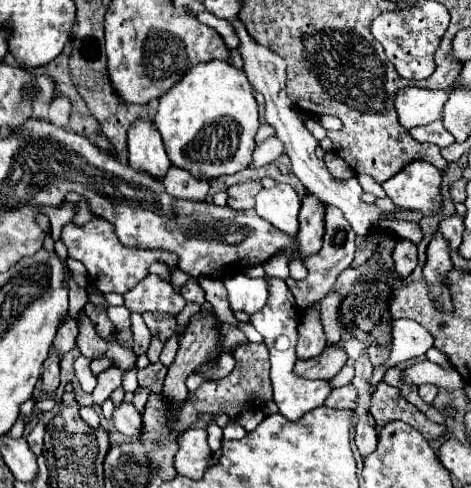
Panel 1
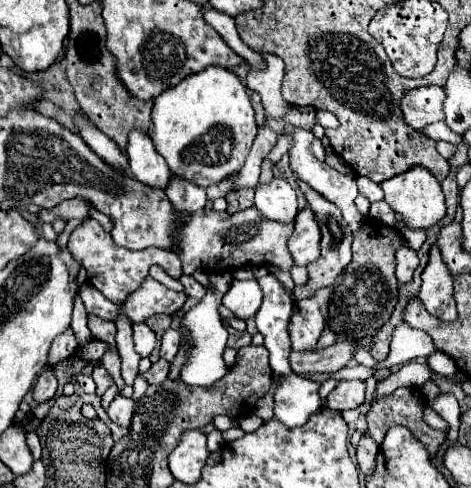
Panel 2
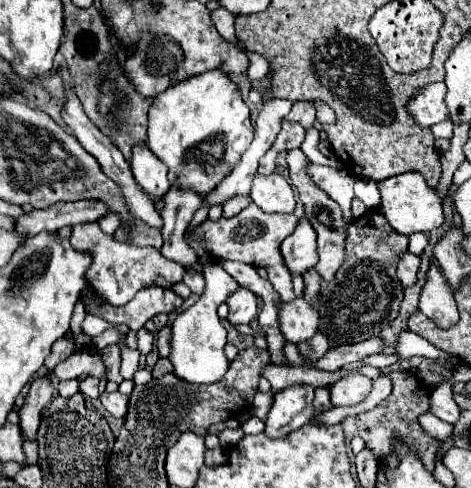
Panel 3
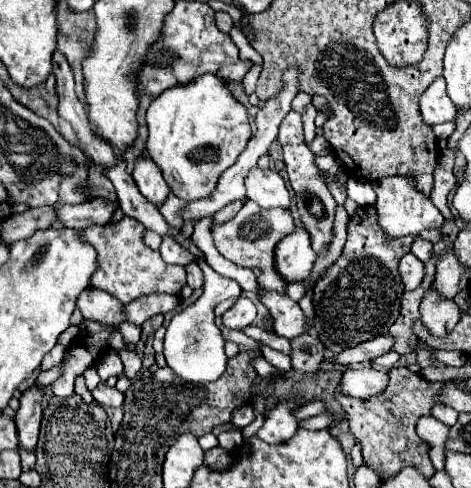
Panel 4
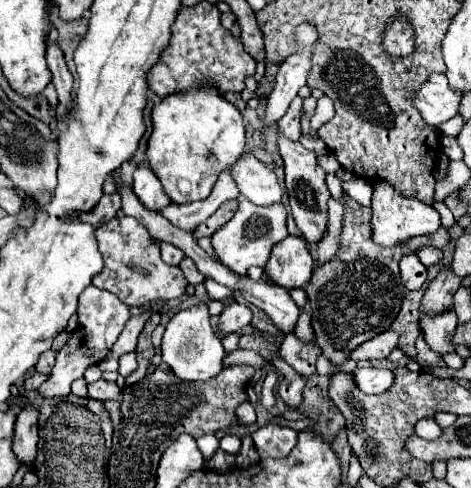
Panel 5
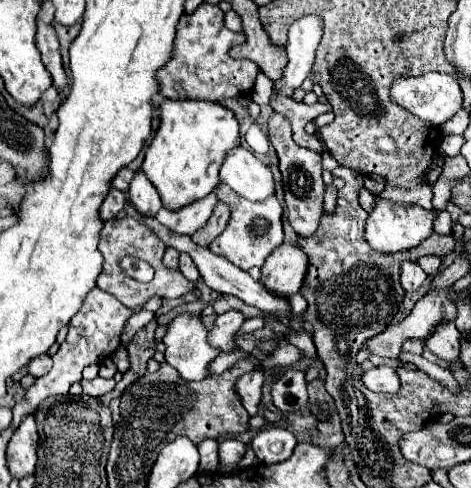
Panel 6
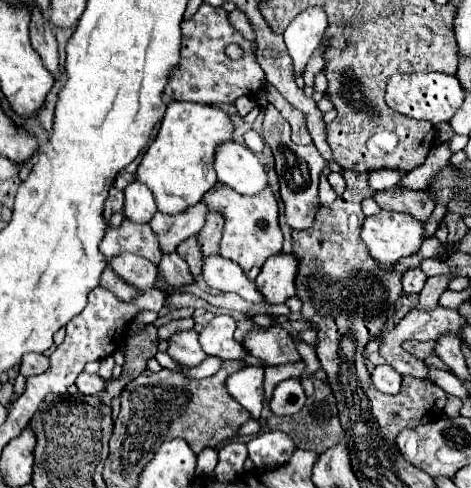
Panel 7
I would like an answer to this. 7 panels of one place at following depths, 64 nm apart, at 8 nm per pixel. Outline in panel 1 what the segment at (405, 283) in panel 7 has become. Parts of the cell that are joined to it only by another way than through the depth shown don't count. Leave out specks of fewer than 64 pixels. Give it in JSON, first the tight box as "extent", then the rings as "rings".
{"extent":[392,238,416,278],"rings":[[[404,238],[396,240],[396,248],[392,250],[394,258],[394,268],[398,270],[400,276],[408,278],[410,272],[416,268],[416,244]]]}

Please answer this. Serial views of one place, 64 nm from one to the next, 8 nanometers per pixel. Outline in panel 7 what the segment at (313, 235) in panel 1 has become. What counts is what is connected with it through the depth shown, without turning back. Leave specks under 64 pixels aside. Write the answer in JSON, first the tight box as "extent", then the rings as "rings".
{"extent":[256,252,298,304],"rings":[[[280,252],[276,256],[270,256],[256,278],[256,286],[264,296],[264,300],[268,300],[268,304],[282,304],[290,296],[294,296],[296,272],[298,260],[294,254]]]}

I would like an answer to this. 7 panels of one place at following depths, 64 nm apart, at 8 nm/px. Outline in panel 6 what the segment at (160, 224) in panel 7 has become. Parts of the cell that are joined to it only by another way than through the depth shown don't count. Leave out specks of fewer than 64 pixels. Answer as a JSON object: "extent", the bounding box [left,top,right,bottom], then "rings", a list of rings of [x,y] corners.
{"extent":[156,192,218,236],"rings":[[[212,192],[210,196],[202,198],[202,200],[196,200],[180,210],[168,210],[168,208],[162,208],[156,218],[168,226],[172,232],[176,234],[188,234],[192,236],[198,228],[202,228],[208,218],[212,216],[212,210],[214,206],[218,204],[218,196],[216,192]]]}

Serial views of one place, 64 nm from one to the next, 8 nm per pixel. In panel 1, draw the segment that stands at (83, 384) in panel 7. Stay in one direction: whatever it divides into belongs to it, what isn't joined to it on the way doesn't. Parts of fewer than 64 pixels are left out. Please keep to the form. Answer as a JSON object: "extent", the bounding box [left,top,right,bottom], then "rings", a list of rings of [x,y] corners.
{"extent":[114,402,144,438],"rings":[[[126,402],[114,408],[114,426],[118,432],[130,438],[138,438],[144,432],[144,422],[140,412],[134,408],[134,404],[126,404]]]}

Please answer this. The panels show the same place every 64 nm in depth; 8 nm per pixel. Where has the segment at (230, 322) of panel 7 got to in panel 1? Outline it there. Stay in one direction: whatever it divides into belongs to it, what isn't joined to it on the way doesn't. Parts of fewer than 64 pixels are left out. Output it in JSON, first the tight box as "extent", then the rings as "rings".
{"extent":[224,274,268,314],"rings":[[[236,274],[226,278],[224,284],[228,288],[228,302],[234,312],[244,310],[254,314],[268,302],[268,276],[248,278],[244,274]]]}

